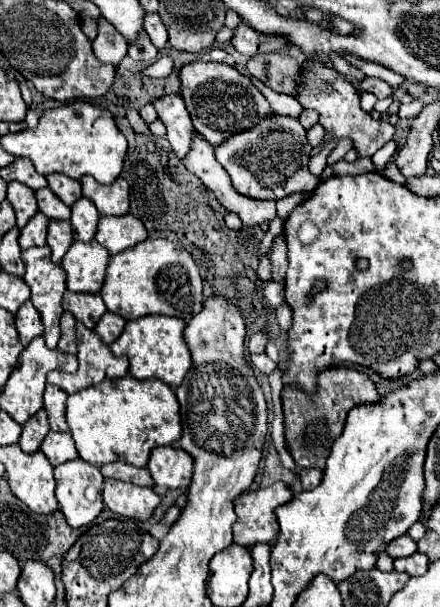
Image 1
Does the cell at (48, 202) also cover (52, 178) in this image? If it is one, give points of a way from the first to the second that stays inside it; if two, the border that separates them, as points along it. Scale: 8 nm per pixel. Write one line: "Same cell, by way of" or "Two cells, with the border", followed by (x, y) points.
Two cells, with the border (48, 186), (70, 208)

